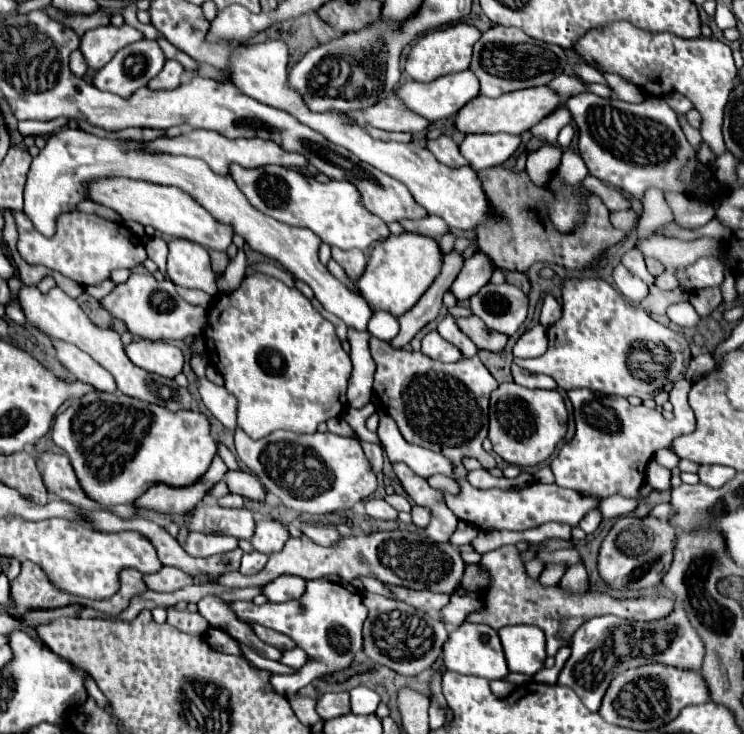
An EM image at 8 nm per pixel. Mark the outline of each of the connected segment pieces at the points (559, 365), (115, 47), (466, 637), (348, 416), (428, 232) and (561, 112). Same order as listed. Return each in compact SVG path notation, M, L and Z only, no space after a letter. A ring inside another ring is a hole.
M566 277L560 285L562 289L562 317L558 323L546 329L548 349L544 355L534 359L514 359L516 365L530 373L542 373L552 377L560 389L586 387L604 395L654 399L658 391L670 391L672 385L684 377L690 355L690 343L676 331L654 321L642 307L626 301L610 283L604 279L570 279Z
M104 25L104 27L96 27L88 33L84 33L82 41L80 41L80 51L88 63L88 67L92 69L102 69L124 45L136 43L144 39L144 35L130 27L130 25Z
M464 623L454 633L450 633L448 641L444 643L444 667L460 675L476 675L488 681L504 679L510 673L504 661L504 651L498 633L488 625L474 625L474 623Z
M370 402L365 407L360 409L355 409L349 407L342 414L342 418L351 425L355 430L356 434L360 437L361 441L371 442L380 445L380 439L376 432L371 432L366 428L366 420L370 413L376 411L375 405Z
M428 215L426 219L420 219L420 221L400 221L400 225L410 233L420 233L420 235L434 237L434 239L440 239L446 231L450 231L448 225L444 221L440 221L440 217L432 217L432 215Z
M562 105L560 109L556 109L556 113L548 115L548 117L542 119L538 125L534 125L534 127L530 129L530 133L532 133L534 137L546 141L546 143L556 143L556 137L558 137L558 133L560 133L560 129L562 129L564 125L568 125L570 121L572 121L570 111Z

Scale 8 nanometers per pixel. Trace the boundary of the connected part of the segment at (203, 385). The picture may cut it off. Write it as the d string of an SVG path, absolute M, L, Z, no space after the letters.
M198 379L198 389L204 405L212 415L230 431L236 429L236 397L226 391L226 387L214 385L208 379Z

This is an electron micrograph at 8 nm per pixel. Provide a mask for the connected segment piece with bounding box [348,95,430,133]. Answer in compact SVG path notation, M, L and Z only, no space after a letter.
M392 95L384 101L378 101L376 105L368 107L364 111L350 111L348 115L354 117L360 127L374 125L384 131L420 133L430 125L430 121L424 121L424 117L404 109L404 103L396 95Z

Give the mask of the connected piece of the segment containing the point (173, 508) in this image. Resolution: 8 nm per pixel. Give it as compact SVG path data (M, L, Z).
M208 475L200 477L196 485L184 489L170 489L170 485L152 485L140 499L136 499L136 507L154 509L164 513L188 513L204 499L204 495L212 489L212 479Z

